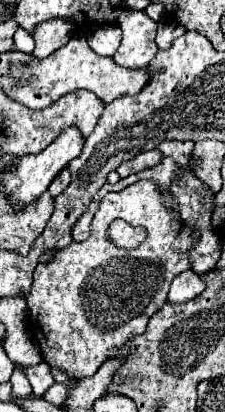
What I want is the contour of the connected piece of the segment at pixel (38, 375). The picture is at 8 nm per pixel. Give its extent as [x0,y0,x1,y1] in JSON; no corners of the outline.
[22,362,56,394]

